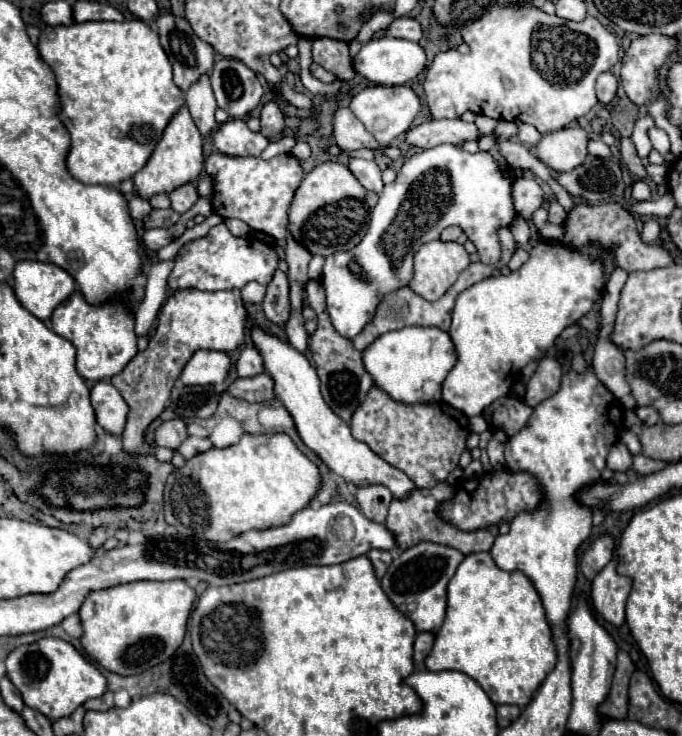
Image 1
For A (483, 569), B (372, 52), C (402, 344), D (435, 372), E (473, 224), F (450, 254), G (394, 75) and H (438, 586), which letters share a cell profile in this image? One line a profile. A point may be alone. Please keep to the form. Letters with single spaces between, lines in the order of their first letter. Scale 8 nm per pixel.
A
B G
C D
E
F
H

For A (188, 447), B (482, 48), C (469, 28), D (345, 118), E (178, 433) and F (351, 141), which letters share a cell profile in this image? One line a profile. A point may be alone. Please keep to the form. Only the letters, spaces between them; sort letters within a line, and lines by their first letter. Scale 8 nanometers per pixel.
A
B C
D F
E

